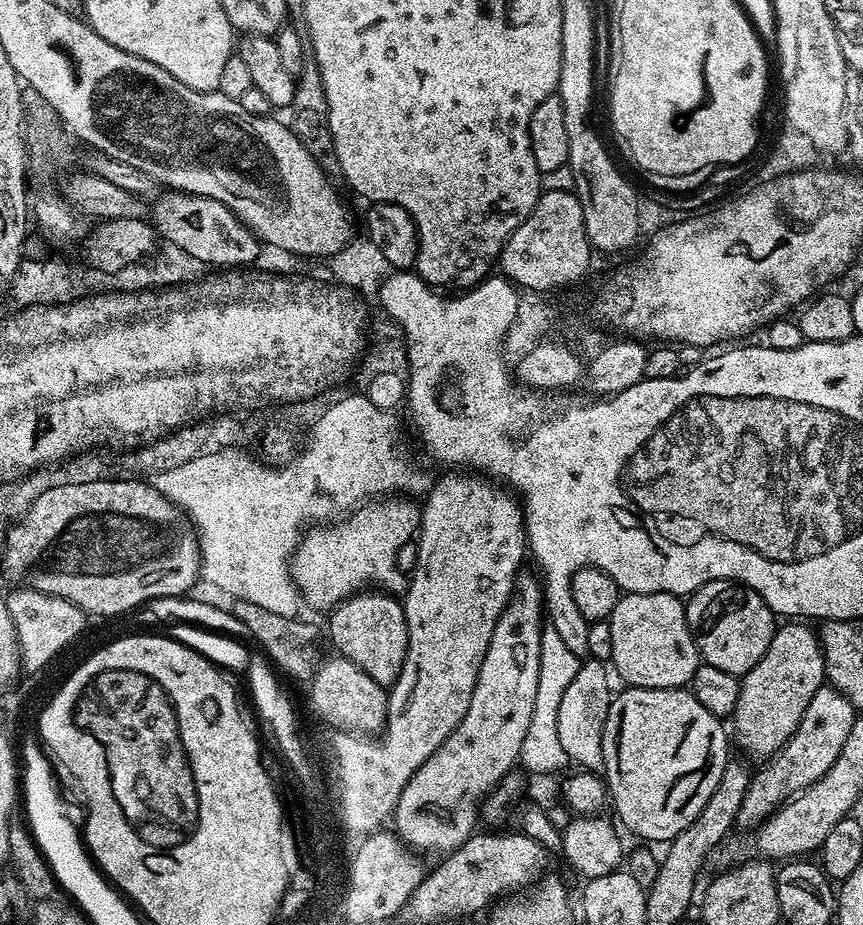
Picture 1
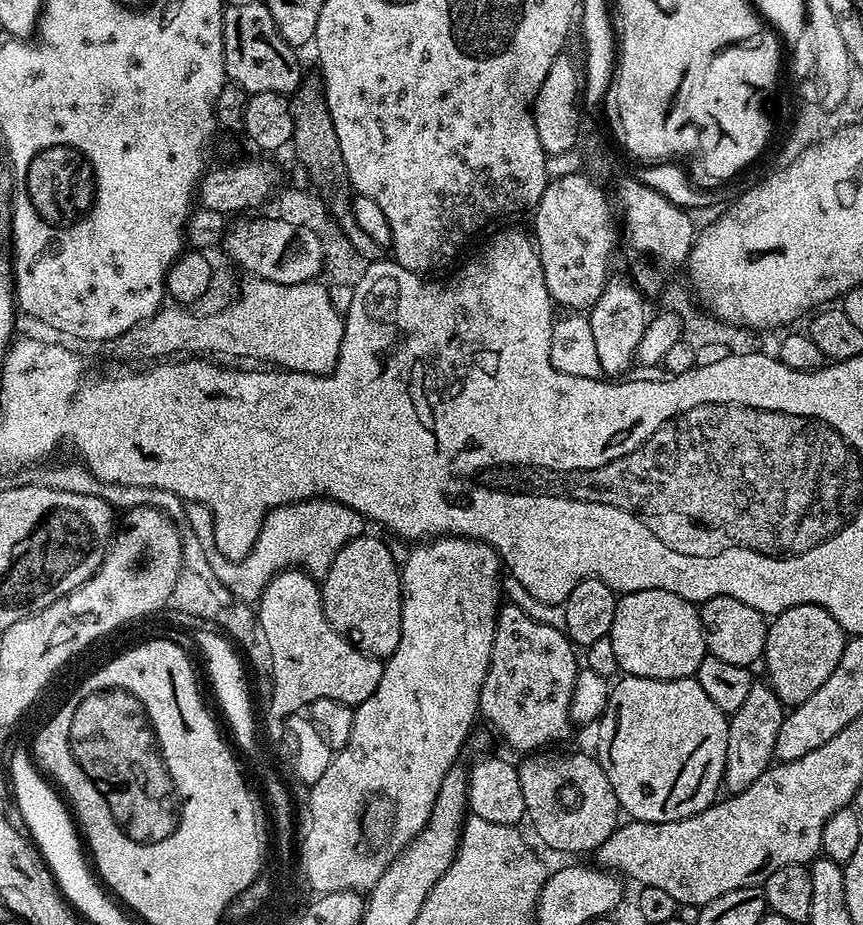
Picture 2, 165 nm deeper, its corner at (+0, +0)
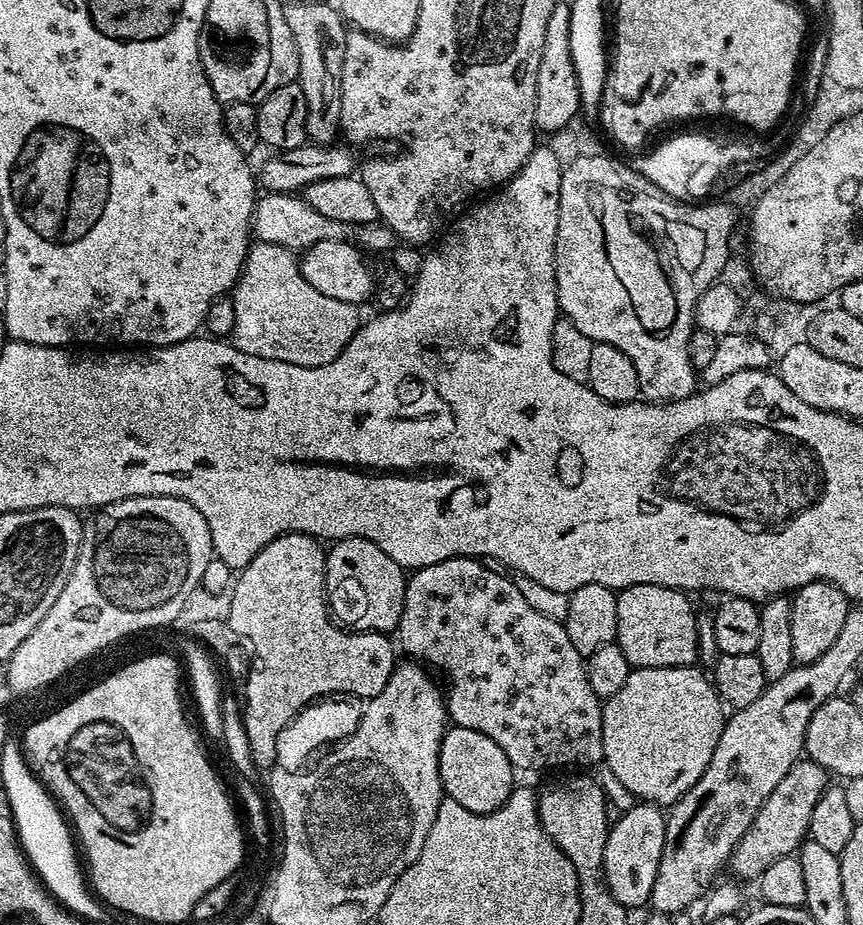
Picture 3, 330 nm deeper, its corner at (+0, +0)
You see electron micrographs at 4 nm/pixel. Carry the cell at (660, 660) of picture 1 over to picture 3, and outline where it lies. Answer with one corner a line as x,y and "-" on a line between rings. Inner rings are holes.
643,584
621,588
616,592
618,602
618,626
615,643
619,644
622,654
626,654
633,668
686,668
695,665
698,660
700,643
698,634
700,626
698,615
692,609
689,593
680,592
677,588

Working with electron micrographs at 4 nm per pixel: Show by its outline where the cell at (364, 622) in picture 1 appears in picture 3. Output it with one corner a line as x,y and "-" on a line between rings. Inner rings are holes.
364,536
337,540
327,549
324,578
326,599
331,615
345,629
353,632
395,633
402,618
405,583
405,569
400,568
398,562
386,554
386,550
378,550
378,546

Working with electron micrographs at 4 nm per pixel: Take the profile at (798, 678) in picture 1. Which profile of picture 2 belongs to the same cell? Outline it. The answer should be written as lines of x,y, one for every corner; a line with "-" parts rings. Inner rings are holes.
803,604
779,613
769,623
768,637
764,643
762,664
768,667
766,682
778,694
785,706
795,706
806,702
838,666
842,650
846,643
846,634
842,626
822,606

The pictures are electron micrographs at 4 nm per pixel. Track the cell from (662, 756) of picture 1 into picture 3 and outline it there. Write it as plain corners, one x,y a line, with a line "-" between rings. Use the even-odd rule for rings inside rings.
696,666
686,668
633,668
632,673
626,678
626,686
614,694
614,698
603,701
602,707
602,746
604,747
603,763
608,764
612,771
612,776
629,792
630,795
636,796
637,801
646,804
655,804
657,806
671,806
677,804
684,795
689,792
702,778
706,766
710,766
710,758
714,754
714,746
718,746
718,738
722,738
722,730
726,719
726,708
720,699
719,692
716,691
711,679
699,672
701,669

